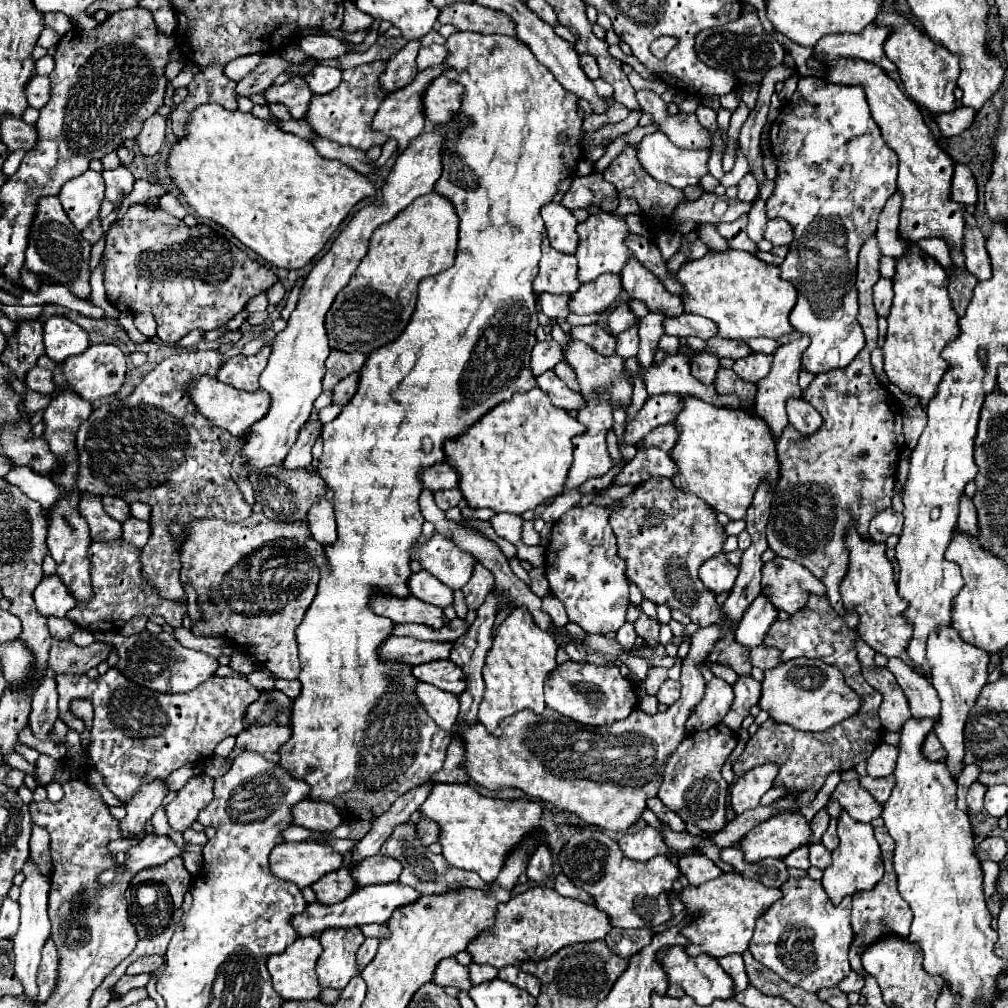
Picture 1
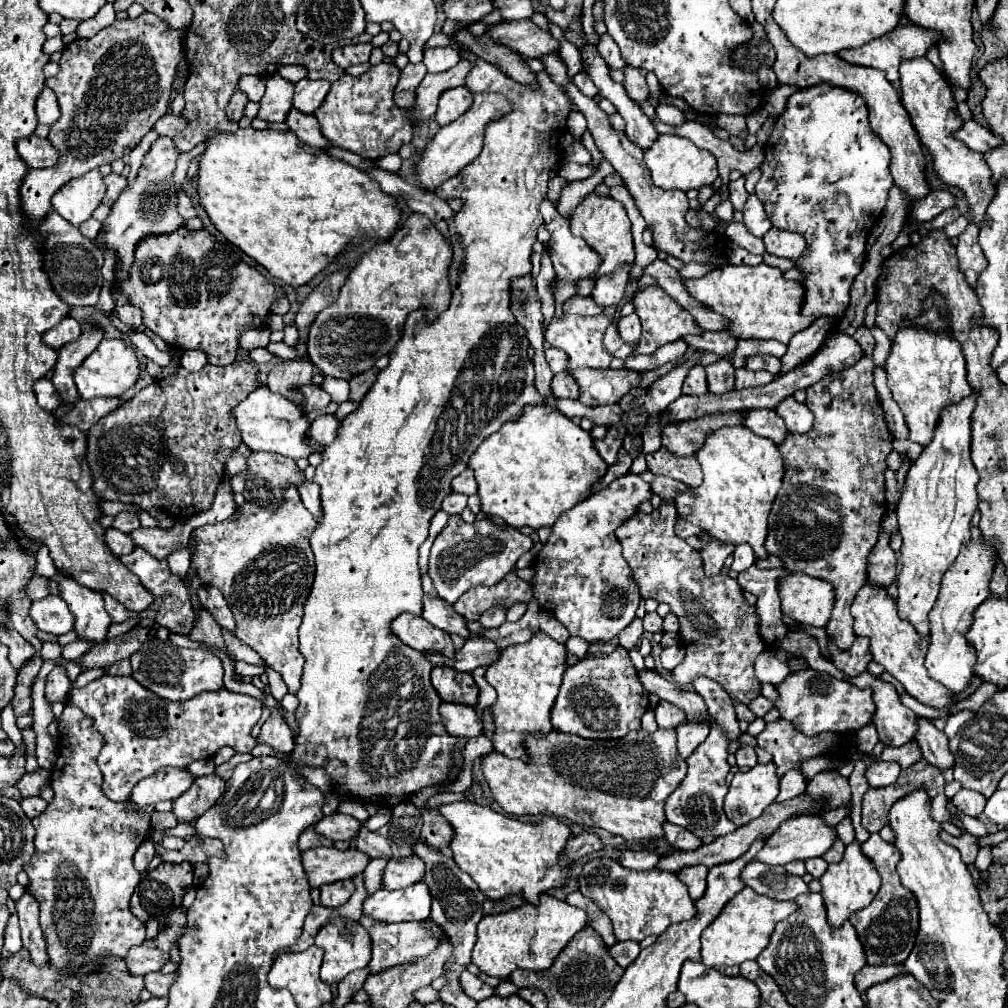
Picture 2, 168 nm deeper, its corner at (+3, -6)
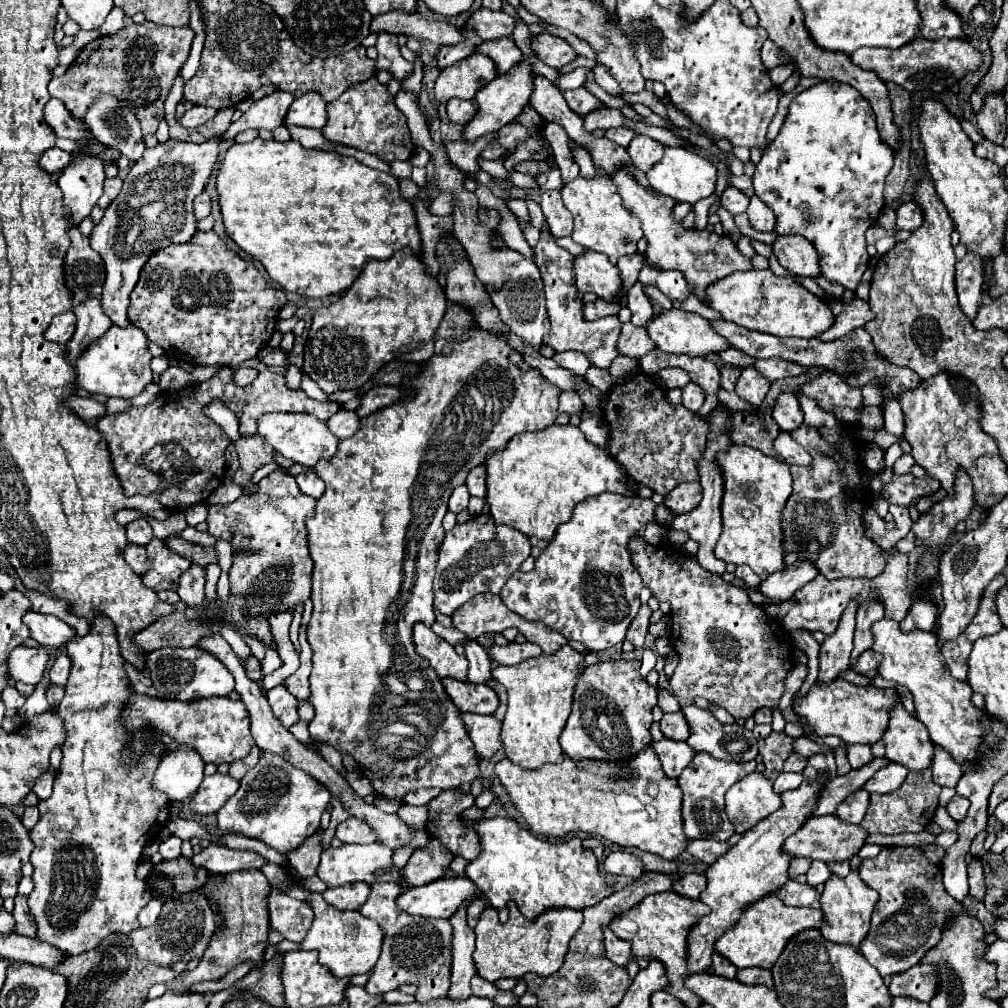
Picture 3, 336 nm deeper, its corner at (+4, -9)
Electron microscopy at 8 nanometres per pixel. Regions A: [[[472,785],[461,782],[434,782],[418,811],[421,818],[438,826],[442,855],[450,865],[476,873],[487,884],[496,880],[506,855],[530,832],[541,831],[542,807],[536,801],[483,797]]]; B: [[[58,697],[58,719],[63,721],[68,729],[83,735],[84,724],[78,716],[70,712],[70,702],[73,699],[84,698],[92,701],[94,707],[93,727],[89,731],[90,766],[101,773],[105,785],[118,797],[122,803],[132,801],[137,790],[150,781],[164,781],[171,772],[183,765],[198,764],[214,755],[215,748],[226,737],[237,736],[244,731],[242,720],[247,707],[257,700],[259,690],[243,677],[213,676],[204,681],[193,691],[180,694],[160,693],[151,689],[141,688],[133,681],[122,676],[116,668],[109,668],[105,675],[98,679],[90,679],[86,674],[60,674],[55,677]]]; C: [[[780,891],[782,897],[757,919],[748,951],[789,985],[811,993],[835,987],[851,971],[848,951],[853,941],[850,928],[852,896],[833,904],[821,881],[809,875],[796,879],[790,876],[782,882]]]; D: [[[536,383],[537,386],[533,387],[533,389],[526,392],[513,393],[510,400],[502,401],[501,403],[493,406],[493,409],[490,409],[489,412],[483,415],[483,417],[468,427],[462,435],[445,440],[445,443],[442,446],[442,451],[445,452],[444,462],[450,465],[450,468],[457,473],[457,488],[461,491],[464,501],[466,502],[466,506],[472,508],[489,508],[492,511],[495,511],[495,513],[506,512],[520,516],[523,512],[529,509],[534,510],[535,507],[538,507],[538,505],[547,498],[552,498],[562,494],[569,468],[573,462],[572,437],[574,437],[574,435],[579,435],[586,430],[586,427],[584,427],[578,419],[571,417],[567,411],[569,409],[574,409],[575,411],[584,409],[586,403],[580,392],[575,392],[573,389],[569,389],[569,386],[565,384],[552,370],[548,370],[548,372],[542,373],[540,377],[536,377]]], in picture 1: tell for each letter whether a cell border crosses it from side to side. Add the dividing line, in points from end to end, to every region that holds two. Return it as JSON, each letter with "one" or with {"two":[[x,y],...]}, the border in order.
{"A":"one","B":"one","C":"one","D":{"two":[[537,386],[540,386],[550,396],[550,400],[555,405],[567,410]]}}

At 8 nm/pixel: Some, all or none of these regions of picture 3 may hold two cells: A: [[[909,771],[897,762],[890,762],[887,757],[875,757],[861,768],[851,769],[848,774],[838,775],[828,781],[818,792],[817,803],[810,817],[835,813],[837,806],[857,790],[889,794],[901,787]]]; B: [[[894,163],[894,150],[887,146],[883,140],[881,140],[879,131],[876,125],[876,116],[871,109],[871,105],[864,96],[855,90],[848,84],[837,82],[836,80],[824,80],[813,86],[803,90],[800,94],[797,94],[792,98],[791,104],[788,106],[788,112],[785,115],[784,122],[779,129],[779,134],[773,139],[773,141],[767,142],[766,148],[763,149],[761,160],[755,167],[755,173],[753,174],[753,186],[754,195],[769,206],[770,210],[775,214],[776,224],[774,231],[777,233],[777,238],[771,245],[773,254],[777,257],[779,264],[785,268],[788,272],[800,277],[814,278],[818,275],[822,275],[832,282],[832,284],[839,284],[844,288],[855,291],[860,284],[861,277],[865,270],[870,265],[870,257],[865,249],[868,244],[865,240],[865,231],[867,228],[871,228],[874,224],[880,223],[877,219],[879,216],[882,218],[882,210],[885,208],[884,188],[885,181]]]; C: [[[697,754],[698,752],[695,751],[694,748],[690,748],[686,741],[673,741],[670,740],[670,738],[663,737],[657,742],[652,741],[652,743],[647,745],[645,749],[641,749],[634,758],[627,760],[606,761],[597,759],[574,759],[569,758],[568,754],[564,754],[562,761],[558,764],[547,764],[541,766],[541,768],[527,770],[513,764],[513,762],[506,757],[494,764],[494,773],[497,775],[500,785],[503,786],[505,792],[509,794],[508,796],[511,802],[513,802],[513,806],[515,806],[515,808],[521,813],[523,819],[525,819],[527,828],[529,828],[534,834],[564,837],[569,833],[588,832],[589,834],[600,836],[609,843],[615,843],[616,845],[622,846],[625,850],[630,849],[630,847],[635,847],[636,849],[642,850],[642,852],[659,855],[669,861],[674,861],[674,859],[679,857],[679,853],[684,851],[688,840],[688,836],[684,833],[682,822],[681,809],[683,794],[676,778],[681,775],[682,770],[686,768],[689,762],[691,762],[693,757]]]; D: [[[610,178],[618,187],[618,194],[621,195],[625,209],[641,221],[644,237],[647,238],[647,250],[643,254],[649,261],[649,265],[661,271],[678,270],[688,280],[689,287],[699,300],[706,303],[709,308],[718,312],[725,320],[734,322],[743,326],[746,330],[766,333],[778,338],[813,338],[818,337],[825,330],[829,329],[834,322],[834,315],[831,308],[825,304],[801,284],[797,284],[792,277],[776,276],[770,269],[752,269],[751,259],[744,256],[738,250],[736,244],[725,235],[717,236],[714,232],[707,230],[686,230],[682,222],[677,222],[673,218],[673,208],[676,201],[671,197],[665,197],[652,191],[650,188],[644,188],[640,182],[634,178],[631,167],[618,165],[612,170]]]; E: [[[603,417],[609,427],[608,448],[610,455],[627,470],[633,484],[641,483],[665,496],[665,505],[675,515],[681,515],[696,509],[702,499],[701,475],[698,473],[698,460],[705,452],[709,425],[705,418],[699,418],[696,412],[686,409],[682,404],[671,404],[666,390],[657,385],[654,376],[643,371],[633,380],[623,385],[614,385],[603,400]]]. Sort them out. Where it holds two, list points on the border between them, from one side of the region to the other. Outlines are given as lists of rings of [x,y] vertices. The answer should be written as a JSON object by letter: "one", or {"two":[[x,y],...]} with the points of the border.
{"A":{"two":[[890,763],[880,767],[866,781],[863,785],[864,788]]},"B":{"two":[[778,235],[790,233],[802,235],[816,252],[820,274]]},"C":{"two":[[651,743],[664,773],[669,777],[675,778]]},"D":{"two":[[752,269],[735,270],[713,281],[704,290],[706,302]]},"E":{"two":[[699,482],[681,482],[675,485],[665,496]]}}

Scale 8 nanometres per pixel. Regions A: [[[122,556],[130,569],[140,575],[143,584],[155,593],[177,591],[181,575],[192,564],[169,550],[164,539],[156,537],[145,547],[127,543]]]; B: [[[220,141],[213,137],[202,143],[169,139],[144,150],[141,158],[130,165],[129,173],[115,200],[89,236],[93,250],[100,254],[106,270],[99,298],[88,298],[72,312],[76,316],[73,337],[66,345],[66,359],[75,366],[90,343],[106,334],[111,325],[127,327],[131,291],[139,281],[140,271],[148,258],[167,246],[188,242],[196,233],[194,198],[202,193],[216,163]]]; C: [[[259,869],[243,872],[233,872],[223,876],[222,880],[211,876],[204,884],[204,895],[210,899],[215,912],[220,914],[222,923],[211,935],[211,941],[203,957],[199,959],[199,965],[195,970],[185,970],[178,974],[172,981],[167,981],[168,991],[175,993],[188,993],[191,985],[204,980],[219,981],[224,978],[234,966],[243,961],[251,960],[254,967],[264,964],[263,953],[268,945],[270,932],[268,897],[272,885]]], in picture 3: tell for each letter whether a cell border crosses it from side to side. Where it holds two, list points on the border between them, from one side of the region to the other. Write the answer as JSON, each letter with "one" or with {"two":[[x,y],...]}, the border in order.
{"A":{"two":[[145,547],[149,566],[140,575]]},"B":{"two":[[99,298],[102,311],[113,324]]},"C":"one"}

